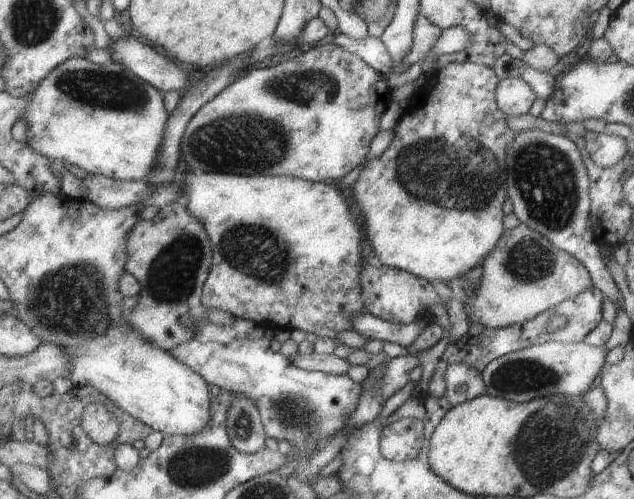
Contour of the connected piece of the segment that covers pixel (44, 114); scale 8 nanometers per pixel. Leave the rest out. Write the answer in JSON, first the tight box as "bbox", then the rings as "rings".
{"bbox":[18,57,168,181],"rings":[[[71,57],[54,66],[28,93],[28,101],[23,107],[22,115],[18,123],[26,125],[26,143],[31,146],[32,150],[38,152],[51,160],[62,160],[62,162],[69,162],[75,164],[79,168],[83,168],[86,174],[107,176],[115,180],[130,180],[140,181],[145,180],[148,172],[154,167],[156,163],[156,156],[158,155],[158,148],[161,142],[165,123],[167,122],[168,113],[163,106],[163,96],[153,86],[143,82],[134,74],[125,70],[119,63],[109,61],[103,64],[92,63],[83,57]]]}

